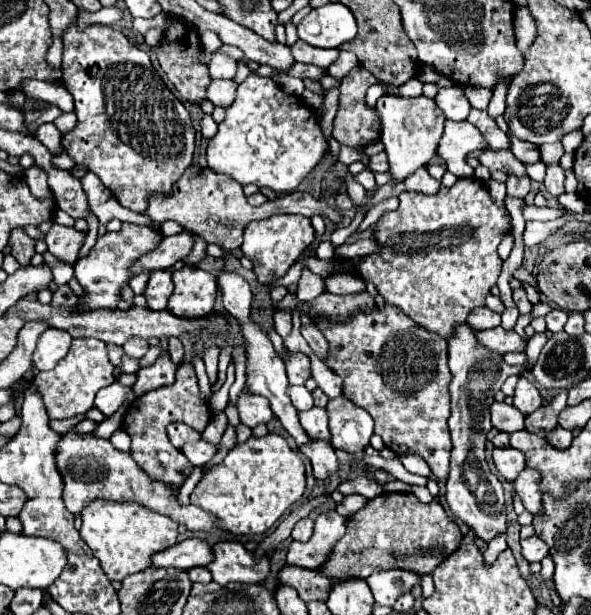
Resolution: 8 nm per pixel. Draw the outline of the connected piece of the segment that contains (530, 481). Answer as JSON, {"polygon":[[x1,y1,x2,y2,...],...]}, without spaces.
{"polygon":[[526,468,516,480,514,480,514,488,524,504,524,508,532,514,532,516,542,516,544,514,544,506,542,506,542,494,538,490,538,482,536,482,536,470,532,472,532,468]]}

